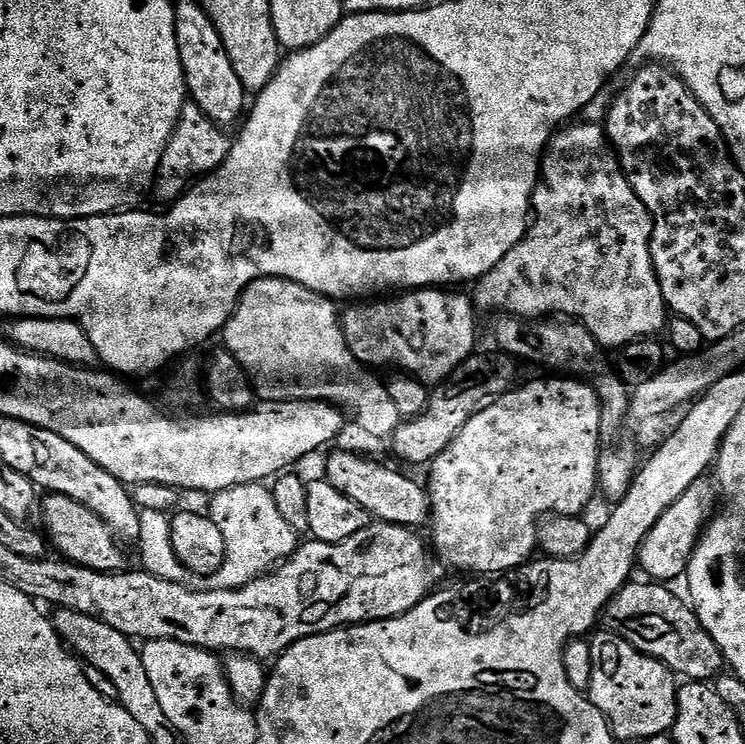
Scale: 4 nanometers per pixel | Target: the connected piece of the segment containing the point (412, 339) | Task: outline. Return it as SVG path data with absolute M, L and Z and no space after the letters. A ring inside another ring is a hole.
M433 286L431 288L417 288L415 290L405 291L403 294L396 294L393 300L384 300L388 298L380 298L377 304L368 304L372 302L356 302L351 306L343 309L340 318L340 329L346 338L346 346L350 350L350 354L358 361L361 366L368 370L377 370L376 368L396 368L392 370L399 370L401 373L407 374L420 381L425 386L435 386L441 384L442 381L447 380L450 373L458 366L462 366L468 361L468 357L477 351L476 348L476 315L477 309L474 307L473 301L468 300L463 296L463 291L460 290L445 290L440 286Z

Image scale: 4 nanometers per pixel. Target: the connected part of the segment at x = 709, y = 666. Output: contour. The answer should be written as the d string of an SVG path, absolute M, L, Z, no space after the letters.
M636 583L625 584L622 591L608 603L606 620L608 616L612 623L609 624L611 631L630 642L630 646L638 649L643 656L661 660L677 677L692 682L715 681L725 667L724 655L696 617L696 610L691 603L684 601L683 604L668 589L671 587L663 583Z

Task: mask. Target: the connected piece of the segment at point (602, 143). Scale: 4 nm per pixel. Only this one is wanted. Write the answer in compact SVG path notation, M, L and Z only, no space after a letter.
M576 123L561 127L549 140L548 147L542 153L536 191L532 194L528 231L524 233L518 242L518 246L514 246L514 250L510 250L510 254L506 254L506 258L502 258L502 262L498 262L498 266L494 270L490 270L486 275L480 277L475 285L477 288L474 304L480 310L483 308L500 308L496 310L503 310L509 316L521 318L571 318L584 324L586 330L590 330L590 334L594 334L594 338L600 343L601 348L619 350L635 340L659 337L665 331L670 319L670 309L664 302L662 286L658 282L652 261L652 215L646 210L646 206L640 201L638 194L634 194L626 174L620 169L620 162L616 158L607 131L600 124Z

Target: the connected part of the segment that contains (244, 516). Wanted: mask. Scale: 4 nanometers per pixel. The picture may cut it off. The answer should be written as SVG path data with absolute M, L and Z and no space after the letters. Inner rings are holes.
M247 484L217 492L211 500L212 505L206 508L207 515L212 517L214 526L222 530L222 538L226 542L224 564L210 580L213 589L245 587L268 575L296 553L298 533L290 530L278 506L274 506L271 491L264 484Z

